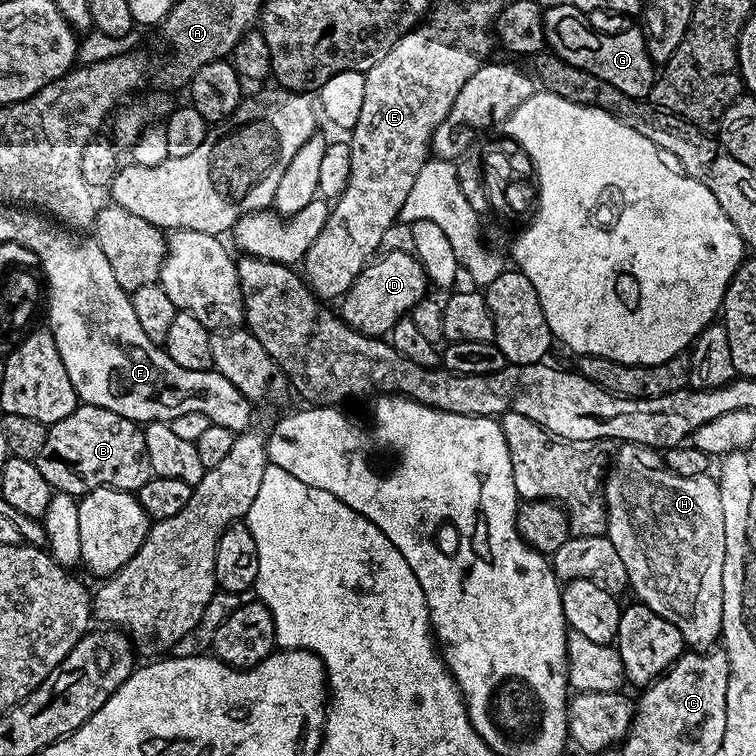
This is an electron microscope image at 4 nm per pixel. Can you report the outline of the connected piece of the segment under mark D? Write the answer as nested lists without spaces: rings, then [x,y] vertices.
[[[413,253],[383,254],[373,259],[358,274],[352,289],[339,305],[339,315],[345,324],[363,332],[365,336],[387,337],[394,325],[405,319],[414,305],[425,299],[424,280],[426,284],[424,266]]]

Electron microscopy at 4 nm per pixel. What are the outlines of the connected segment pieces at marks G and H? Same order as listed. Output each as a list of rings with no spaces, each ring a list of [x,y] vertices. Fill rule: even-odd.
[[[571,2],[556,4],[553,8],[550,8],[550,6],[545,7],[544,43],[555,56],[570,62],[570,66],[578,66],[578,70],[587,70],[590,74],[603,78],[604,81],[610,82],[610,86],[616,87],[617,90],[622,90],[622,94],[630,94],[630,98],[638,98],[639,100],[651,97],[652,84],[656,81],[658,68],[647,52],[647,42],[643,31],[639,27],[624,28],[621,32],[616,32],[611,36],[608,32],[595,32],[588,24],[591,23],[581,16],[580,11]]]
[[[621,443],[617,452],[614,452],[614,459],[607,469],[604,477],[602,495],[608,509],[608,531],[606,533],[610,542],[614,542],[614,550],[622,557],[622,562],[626,562],[628,571],[628,583],[631,591],[636,591],[635,599],[639,603],[645,604],[654,614],[666,618],[682,634],[685,645],[692,650],[708,650],[721,639],[722,630],[722,568],[725,557],[725,519],[722,518],[722,505],[719,497],[719,486],[711,475],[695,476],[694,478],[682,478],[682,474],[674,474],[669,468],[665,468],[662,463],[662,456],[655,448],[647,448],[641,444]]]

